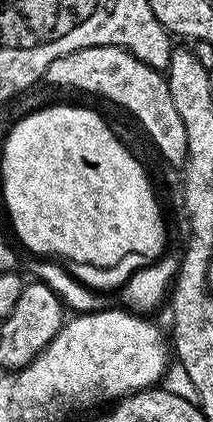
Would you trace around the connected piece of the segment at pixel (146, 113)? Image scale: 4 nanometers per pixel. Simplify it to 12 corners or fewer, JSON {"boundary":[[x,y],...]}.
{"boundary":[[119,47],[56,57],[44,79],[103,95],[185,164],[165,74]]}

